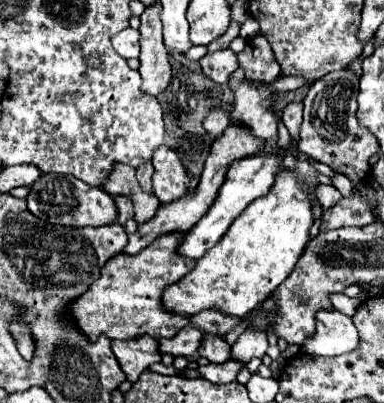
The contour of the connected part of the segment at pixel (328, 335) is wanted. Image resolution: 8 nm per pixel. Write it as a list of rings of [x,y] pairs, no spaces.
[[[319,311],[317,331],[303,351],[309,355],[343,355],[359,345],[359,333],[353,321],[339,311]]]

